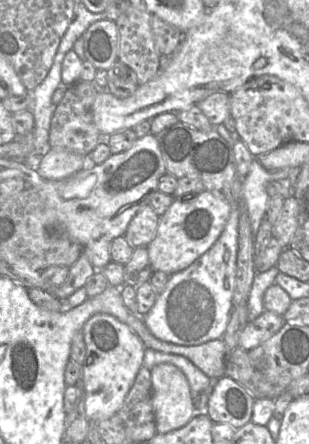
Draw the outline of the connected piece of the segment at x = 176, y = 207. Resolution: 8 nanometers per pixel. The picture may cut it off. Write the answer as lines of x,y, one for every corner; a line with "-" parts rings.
208,190
192,195
187,200
174,198
169,208
160,216
156,236
147,246
153,272
161,271
171,276
189,267
217,241
231,208
232,203
227,198

